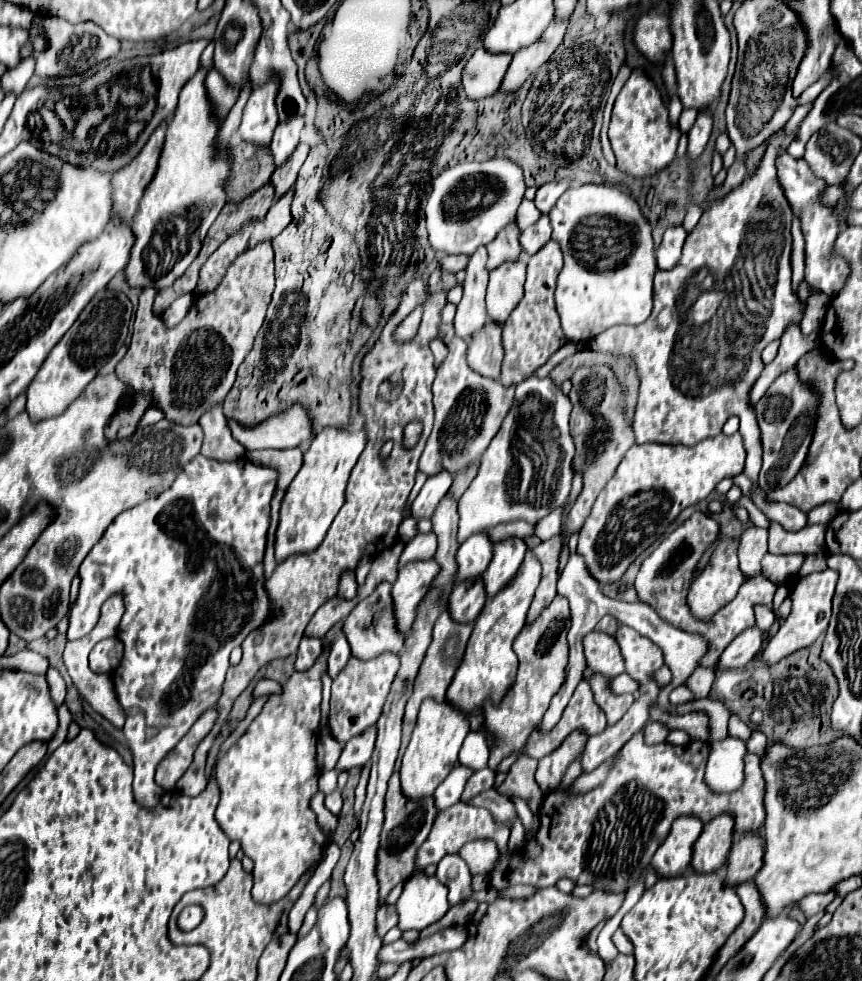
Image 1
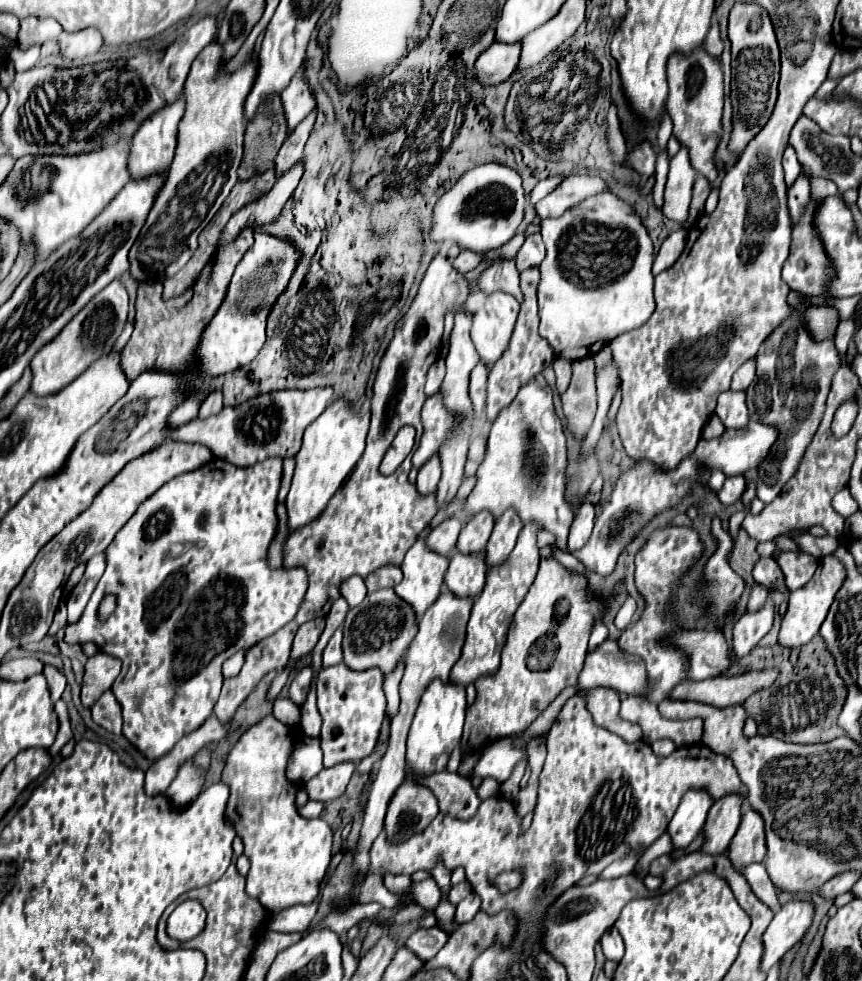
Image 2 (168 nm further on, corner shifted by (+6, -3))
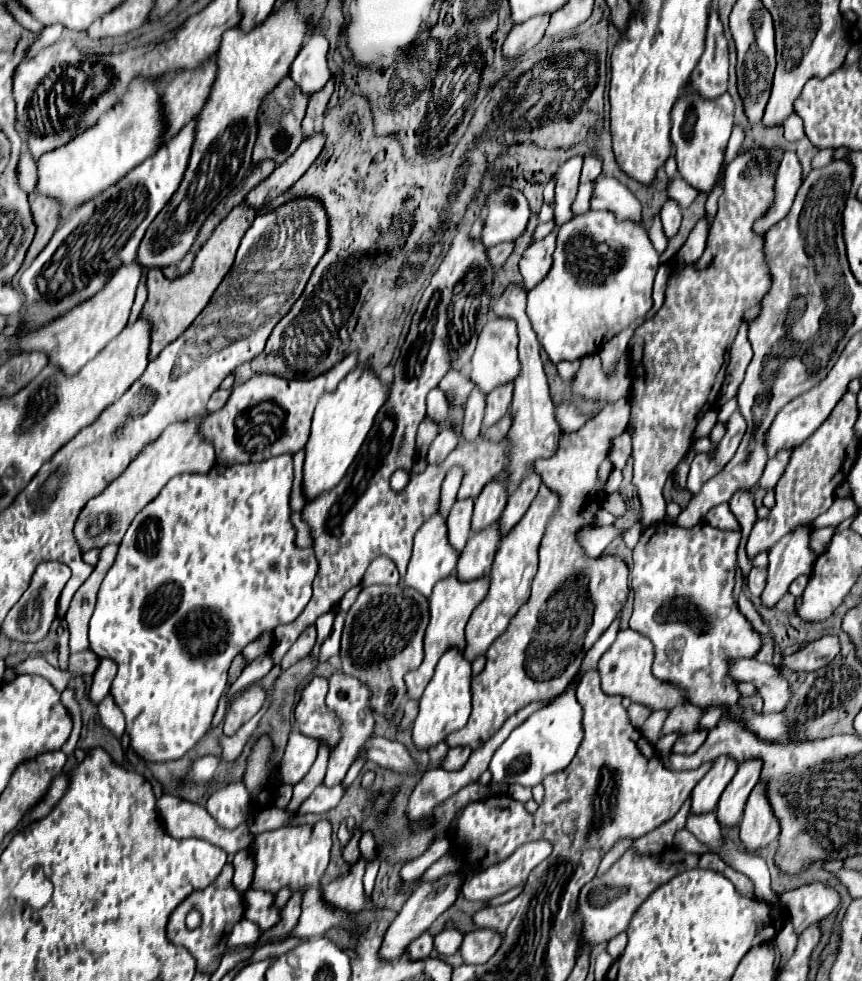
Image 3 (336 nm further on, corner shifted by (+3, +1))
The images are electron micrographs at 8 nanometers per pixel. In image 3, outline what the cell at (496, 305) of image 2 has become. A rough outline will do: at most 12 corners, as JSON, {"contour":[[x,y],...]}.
{"contour":[[490,315],[470,379],[484,391],[520,371],[516,321]]}

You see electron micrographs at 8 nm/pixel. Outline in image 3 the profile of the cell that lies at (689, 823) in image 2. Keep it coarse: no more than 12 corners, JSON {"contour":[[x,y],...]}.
{"contour":[[726,755],[698,781],[690,795],[690,815],[716,809],[738,769]]}

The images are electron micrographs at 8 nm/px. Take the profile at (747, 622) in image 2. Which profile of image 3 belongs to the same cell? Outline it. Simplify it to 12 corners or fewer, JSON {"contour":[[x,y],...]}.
{"contour":[[798,527],[768,551],[762,605],[774,607],[816,555],[810,527]]}

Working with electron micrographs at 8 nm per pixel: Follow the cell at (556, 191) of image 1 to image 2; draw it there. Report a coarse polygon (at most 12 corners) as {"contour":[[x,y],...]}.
{"contour":[[571,175],[535,205],[541,219],[605,191],[601,177]]}

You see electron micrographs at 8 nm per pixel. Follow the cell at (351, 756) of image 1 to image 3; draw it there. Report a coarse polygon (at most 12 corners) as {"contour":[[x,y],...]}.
{"contour":[[320,783],[298,813],[326,813],[340,803],[342,783]]}

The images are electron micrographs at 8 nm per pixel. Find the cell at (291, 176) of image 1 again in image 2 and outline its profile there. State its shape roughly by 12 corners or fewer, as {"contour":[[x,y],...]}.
{"contour":[[317,107],[303,119],[283,143],[275,159],[281,175],[303,157],[303,147],[313,129]]}

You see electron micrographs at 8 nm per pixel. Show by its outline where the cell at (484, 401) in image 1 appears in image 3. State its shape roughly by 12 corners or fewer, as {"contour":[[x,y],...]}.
{"contour":[[426,415],[416,437],[420,457],[440,433],[438,425]]}

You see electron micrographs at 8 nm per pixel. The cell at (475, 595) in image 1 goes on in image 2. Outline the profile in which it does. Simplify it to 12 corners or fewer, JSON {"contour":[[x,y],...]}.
{"contour":[[457,551],[445,585],[475,599],[485,587],[485,555]]}

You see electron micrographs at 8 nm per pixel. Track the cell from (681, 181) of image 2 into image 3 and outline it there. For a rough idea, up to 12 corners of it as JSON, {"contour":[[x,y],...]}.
{"contour":[[676,199],[662,207],[662,225],[666,237],[676,235],[682,211]]}

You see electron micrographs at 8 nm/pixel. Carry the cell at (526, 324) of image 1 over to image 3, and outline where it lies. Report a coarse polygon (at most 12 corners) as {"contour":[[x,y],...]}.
{"contour":[[514,383],[488,393],[484,427],[508,413]]}

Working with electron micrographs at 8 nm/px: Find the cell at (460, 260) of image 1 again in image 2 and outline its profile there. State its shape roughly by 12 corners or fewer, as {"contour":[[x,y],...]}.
{"contour":[[461,251],[453,259],[459,273],[469,273],[485,261],[485,253]]}

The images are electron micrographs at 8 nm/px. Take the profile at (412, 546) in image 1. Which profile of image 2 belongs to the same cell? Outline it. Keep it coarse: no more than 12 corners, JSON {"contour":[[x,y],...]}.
{"contour":[[457,517],[437,525],[427,547],[439,555],[453,553],[461,531]]}

